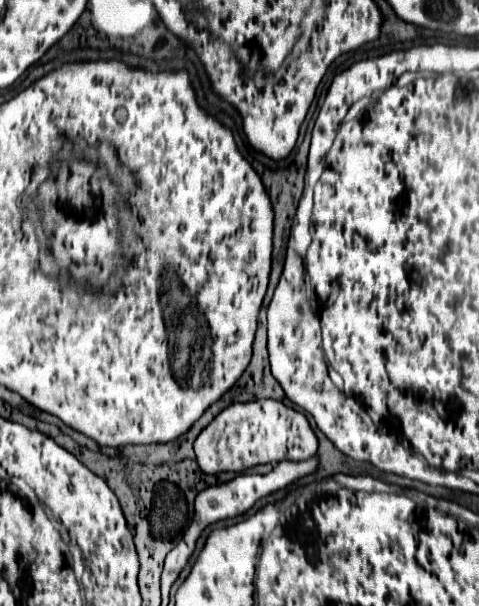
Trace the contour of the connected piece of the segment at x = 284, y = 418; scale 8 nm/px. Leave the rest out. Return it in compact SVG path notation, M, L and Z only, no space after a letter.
M254 400L232 404L222 410L194 442L196 462L204 474L242 472L261 464L276 465L282 460L308 460L318 452L318 438L308 418L276 400Z

